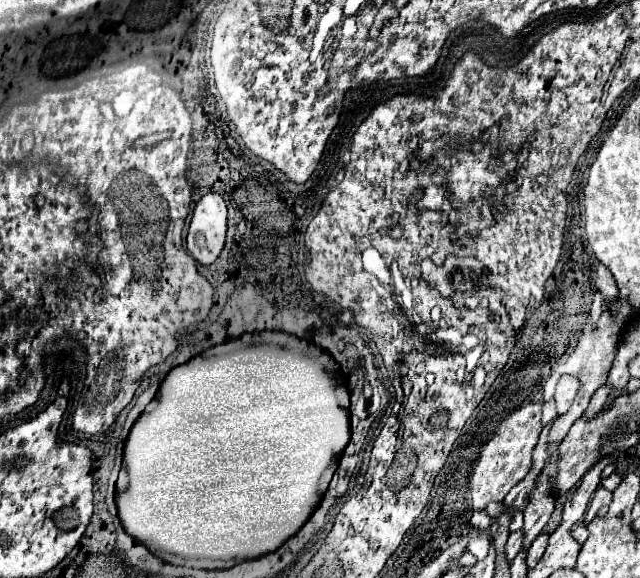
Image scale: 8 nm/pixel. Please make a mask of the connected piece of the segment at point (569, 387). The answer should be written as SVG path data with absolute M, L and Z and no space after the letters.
M563 375L557 383L557 391L555 391L555 403L557 403L557 411L559 415L567 413L573 399L577 397L577 391L579 391L581 383L577 377L571 377L571 375Z

